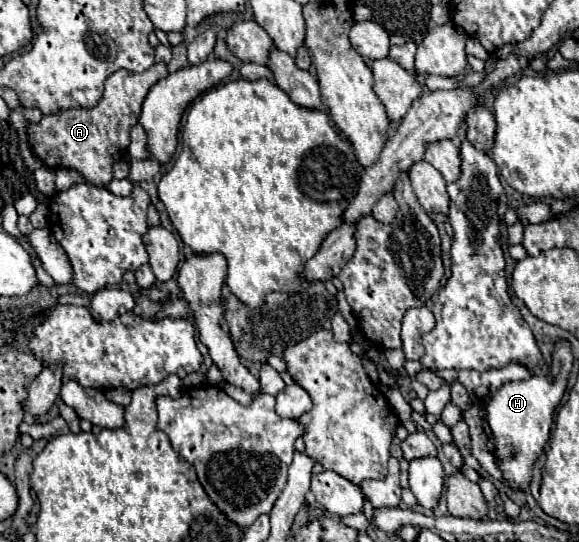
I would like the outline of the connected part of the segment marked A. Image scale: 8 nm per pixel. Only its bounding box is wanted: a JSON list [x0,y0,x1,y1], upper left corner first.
[28,63,168,187]

